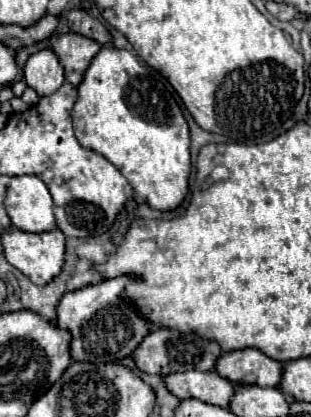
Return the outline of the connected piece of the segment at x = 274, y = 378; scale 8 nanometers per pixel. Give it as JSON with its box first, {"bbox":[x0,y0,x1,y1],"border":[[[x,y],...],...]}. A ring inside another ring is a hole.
{"bbox":[216,348,282,386],"border":[[[256,348],[232,350],[216,360],[216,372],[236,384],[244,382],[244,376],[254,374],[254,384],[258,386],[278,386],[282,380],[282,364],[268,358]]]}

